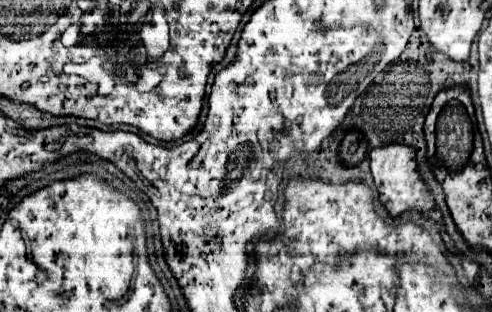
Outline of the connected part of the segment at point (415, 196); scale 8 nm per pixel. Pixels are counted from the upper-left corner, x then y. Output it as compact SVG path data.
M388 145L380 149L372 149L370 153L370 171L374 177L374 185L380 195L380 203L386 207L390 217L400 217L406 211L418 211L426 215L434 209L434 197L430 195L428 187L420 179L414 161L414 149L406 145Z

